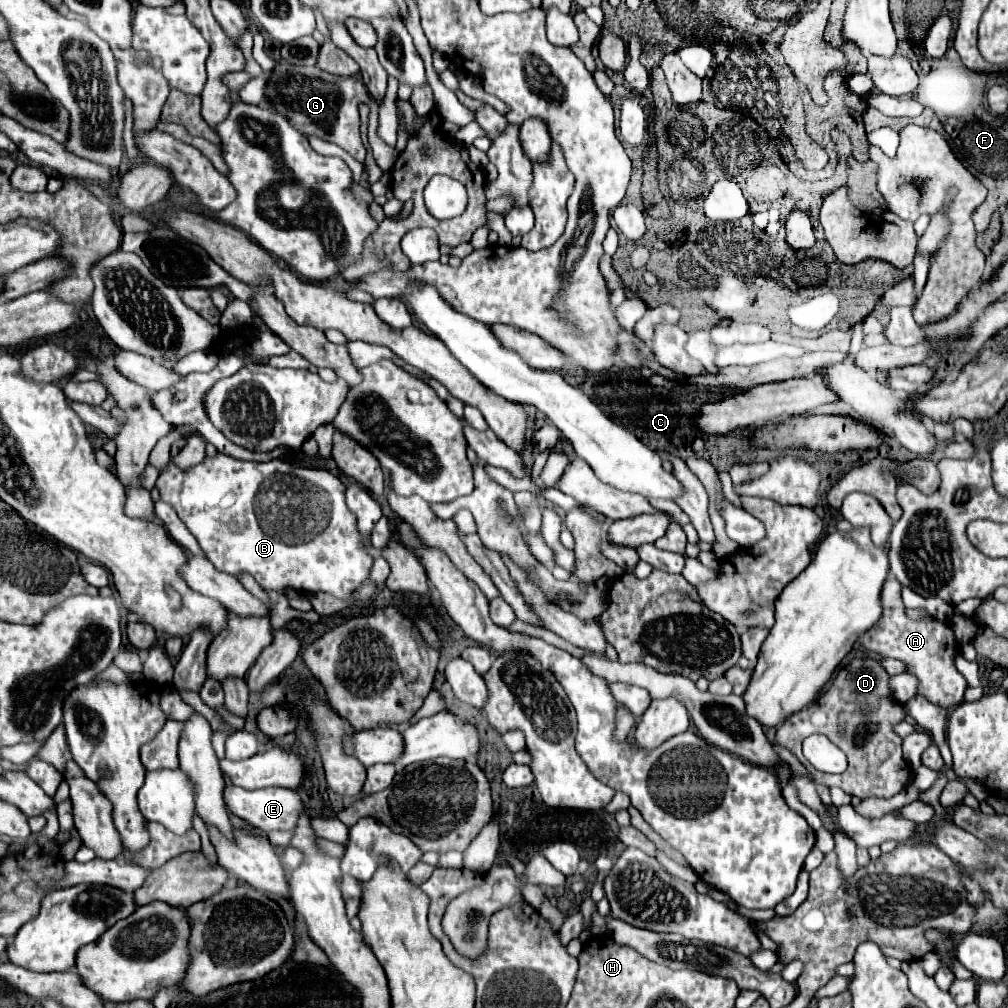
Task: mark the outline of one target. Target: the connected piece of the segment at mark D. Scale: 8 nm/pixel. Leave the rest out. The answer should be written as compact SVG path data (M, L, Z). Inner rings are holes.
M852 658L842 666L830 688L808 708L790 716L776 730L776 744L790 750L810 772L816 784L838 786L858 798L892 798L912 782L912 766L902 756L902 738L894 732L898 722L906 720L904 706L890 692L890 674L874 658ZM810 734L826 734L846 756L848 768L842 774L818 772L802 754L802 740Z

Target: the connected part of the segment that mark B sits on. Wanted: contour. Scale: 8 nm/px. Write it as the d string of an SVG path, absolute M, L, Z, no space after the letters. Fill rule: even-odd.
M218 454L214 458L206 458L202 460L198 466L190 468L188 472L180 472L180 468L176 468L174 464L168 466L168 470L164 474L160 474L158 478L158 490L160 490L160 498L164 502L168 502L178 518L186 524L186 528L194 534L194 538L198 540L198 544L202 546L202 550L206 552L208 560L222 572L238 576L240 572L248 572L254 576L254 580L264 588L264 590L276 590L276 592L284 592L286 588L292 588L296 592L330 592L338 598L348 598L354 590L358 590L358 600L366 602L374 596L376 586L372 582L368 582L368 574L370 574L370 566L372 566L372 558L368 558L368 554L364 554L364 548L360 546L360 534L356 530L356 520L352 516L352 512L348 510L346 502L344 502L344 490L346 486L330 472L326 470L314 470L314 468L302 468L302 466L294 466L286 460L270 460L270 462L246 462L246 460L238 460L226 454Z

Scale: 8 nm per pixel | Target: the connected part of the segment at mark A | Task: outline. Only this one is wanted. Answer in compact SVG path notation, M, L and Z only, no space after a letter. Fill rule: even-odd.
M888 578L880 592L882 616L880 620L860 636L862 646L880 656L896 658L908 664L908 672L920 680L918 692L928 696L930 702L940 704L944 708L954 708L964 700L964 690L968 688L966 678L956 670L954 658L958 654L958 646L954 642L952 628L938 618L912 620L904 614L904 602L900 598L900 582L896 578Z

